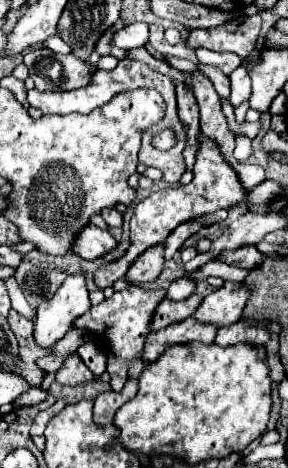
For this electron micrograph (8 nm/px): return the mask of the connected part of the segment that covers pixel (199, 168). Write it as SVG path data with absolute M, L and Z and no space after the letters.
M202 132L198 134L198 152L196 152L196 164L194 164L192 174L194 174L194 178L192 178L190 184L174 186L174 188L160 190L160 192L152 192L146 200L136 204L132 220L130 220L130 240L132 240L132 246L126 252L126 256L122 256L120 260L116 260L116 262L112 262L108 266L102 266L94 274L94 280L96 280L96 284L100 288L112 286L118 278L122 278L128 272L130 264L136 260L136 256L140 256L150 246L162 244L166 240L166 236L180 222L196 218L196 216L202 216L202 214L208 214L208 212L216 212L220 208L230 208L230 206L234 206L234 204L238 204L242 200L248 204L248 200L244 198L244 188L238 182L238 176L234 174L230 164L220 154L218 144L214 144L210 138L204 138Z

